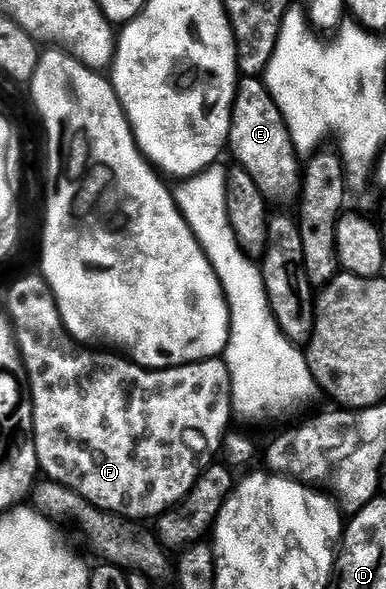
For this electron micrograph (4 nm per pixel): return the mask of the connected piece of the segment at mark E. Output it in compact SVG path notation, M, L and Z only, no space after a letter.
M262 77L239 79L239 85L235 88L235 102L231 106L229 150L235 153L239 161L236 163L242 170L253 176L253 184L261 188L268 203L294 203L300 197L301 158L295 152L289 128Z

